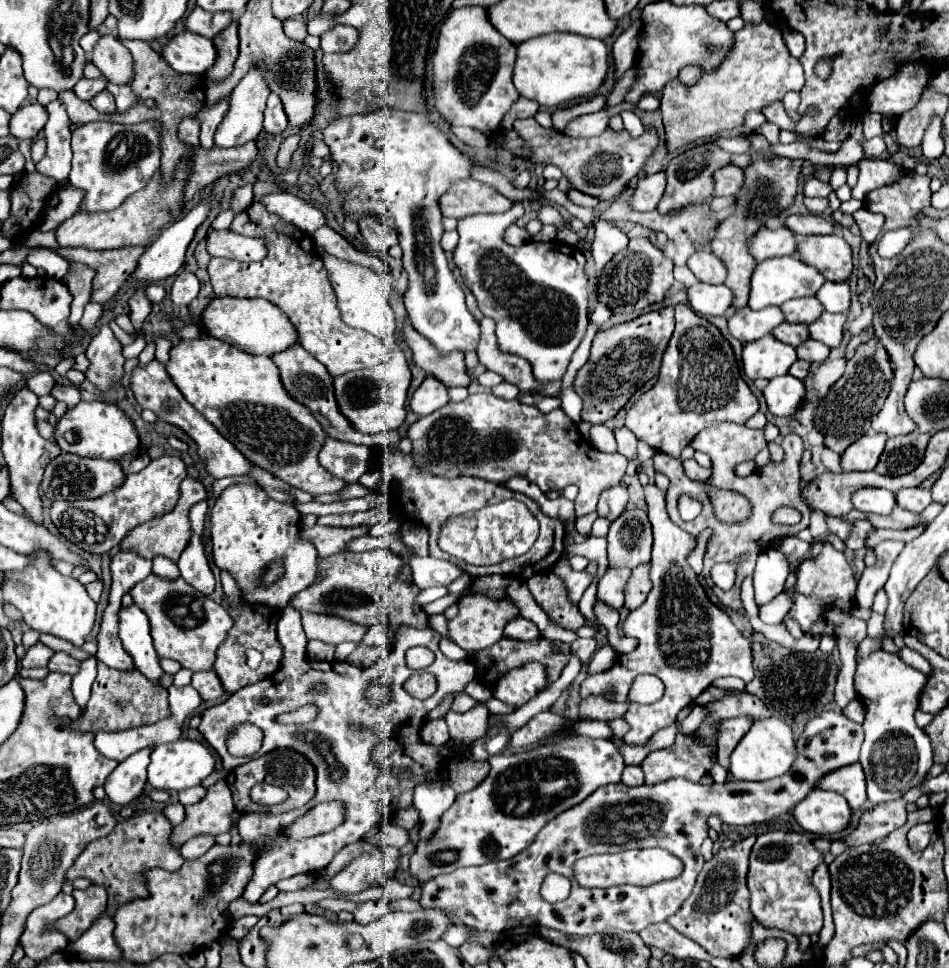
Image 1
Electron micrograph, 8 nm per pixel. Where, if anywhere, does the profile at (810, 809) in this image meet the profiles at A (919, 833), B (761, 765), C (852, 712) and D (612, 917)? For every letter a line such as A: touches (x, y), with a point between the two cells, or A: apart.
A: apart
B: apart
C: apart
D: touches (802, 799)

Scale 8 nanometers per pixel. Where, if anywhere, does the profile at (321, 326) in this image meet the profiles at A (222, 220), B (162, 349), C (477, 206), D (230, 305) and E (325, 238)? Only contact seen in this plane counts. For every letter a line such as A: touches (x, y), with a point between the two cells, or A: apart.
A: touches (232, 221)
B: apart
C: apart
D: touches (271, 303)
E: touches (313, 243)

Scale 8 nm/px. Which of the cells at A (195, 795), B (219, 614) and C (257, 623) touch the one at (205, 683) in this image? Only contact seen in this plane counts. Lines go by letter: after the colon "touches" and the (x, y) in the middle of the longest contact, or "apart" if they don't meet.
A: apart
B: touches (202, 670)
C: touches (219, 681)

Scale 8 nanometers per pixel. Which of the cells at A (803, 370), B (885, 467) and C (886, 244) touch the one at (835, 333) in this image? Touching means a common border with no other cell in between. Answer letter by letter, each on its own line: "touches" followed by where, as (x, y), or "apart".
A: apart
B: apart
C: apart

